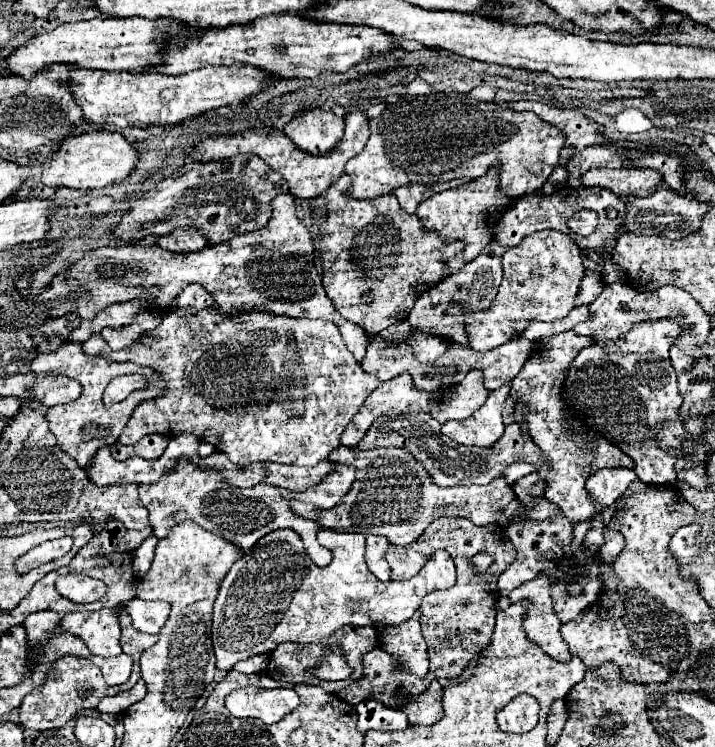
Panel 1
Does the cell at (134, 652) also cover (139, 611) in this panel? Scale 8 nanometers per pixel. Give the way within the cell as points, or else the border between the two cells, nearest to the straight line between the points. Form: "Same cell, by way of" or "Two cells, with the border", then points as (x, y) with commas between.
Two cells, with the border (123, 606), (125, 607), (126, 613), (129, 614), (132, 627), (135, 630), (139, 630), (139, 632), (145, 634), (158, 635)

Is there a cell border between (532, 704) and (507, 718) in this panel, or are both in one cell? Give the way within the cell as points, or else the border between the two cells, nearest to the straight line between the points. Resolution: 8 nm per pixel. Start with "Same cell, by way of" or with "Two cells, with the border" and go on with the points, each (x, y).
Same cell, by way of (516, 711)

